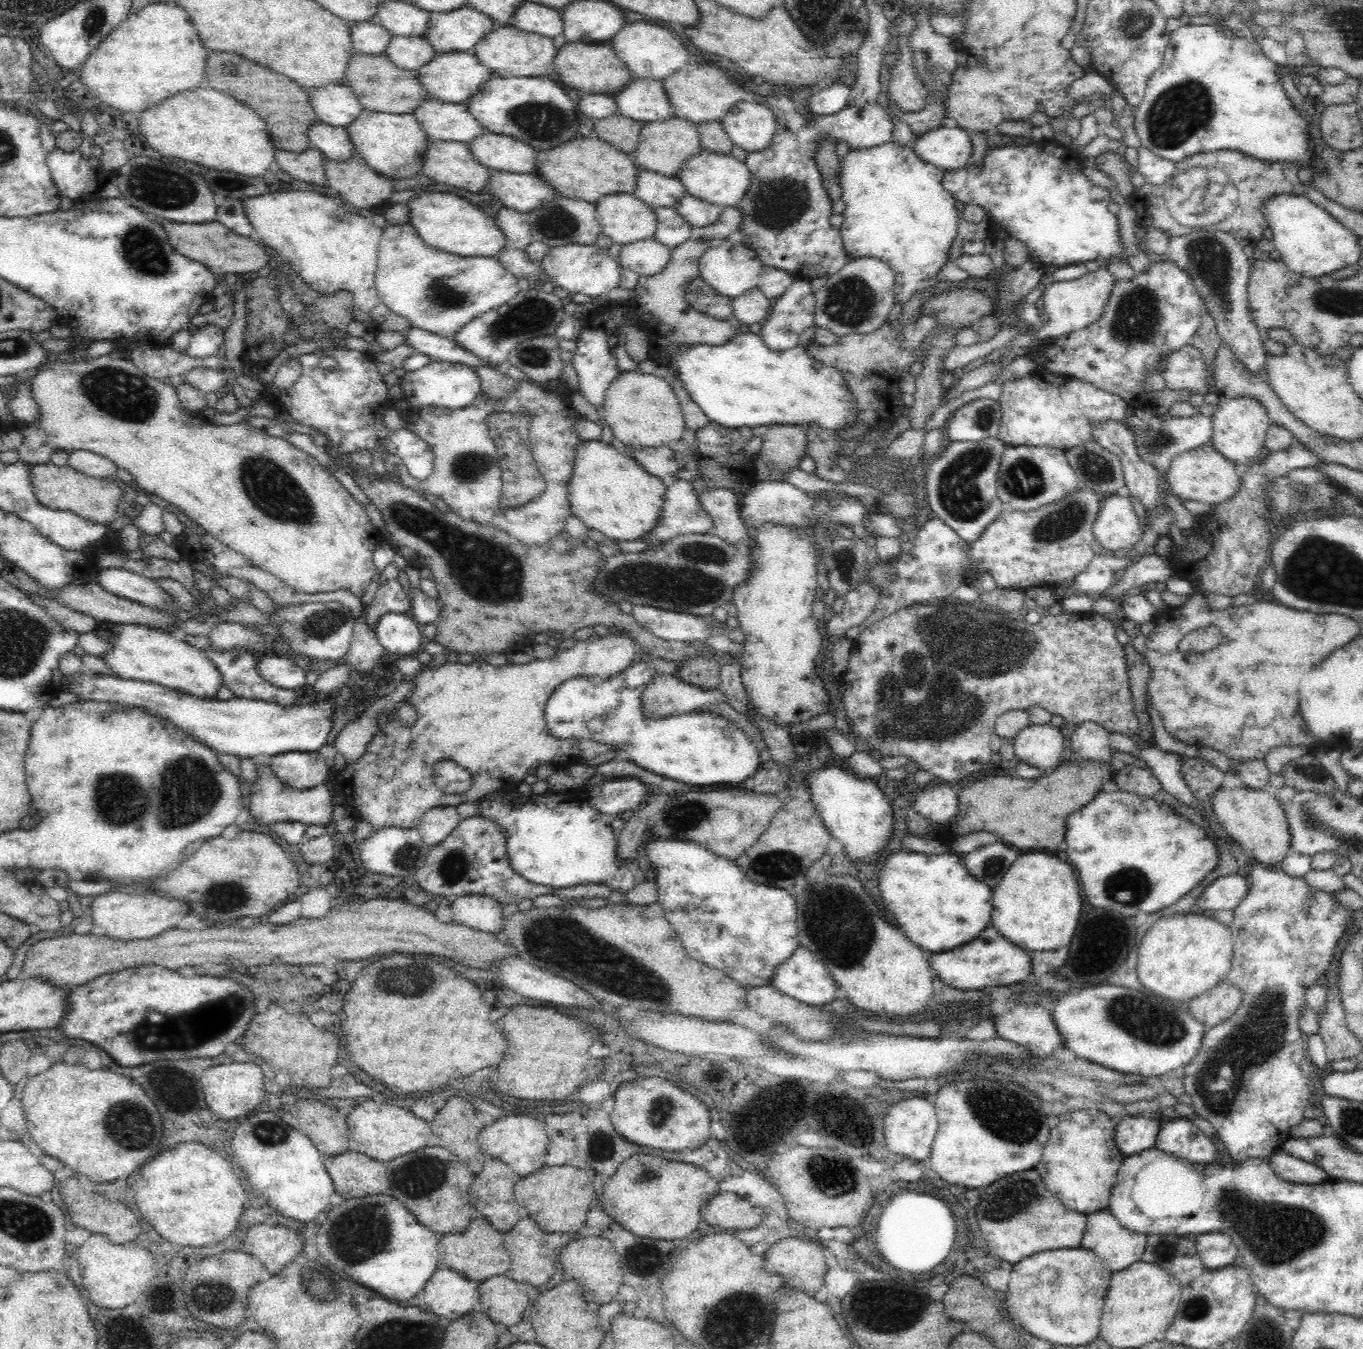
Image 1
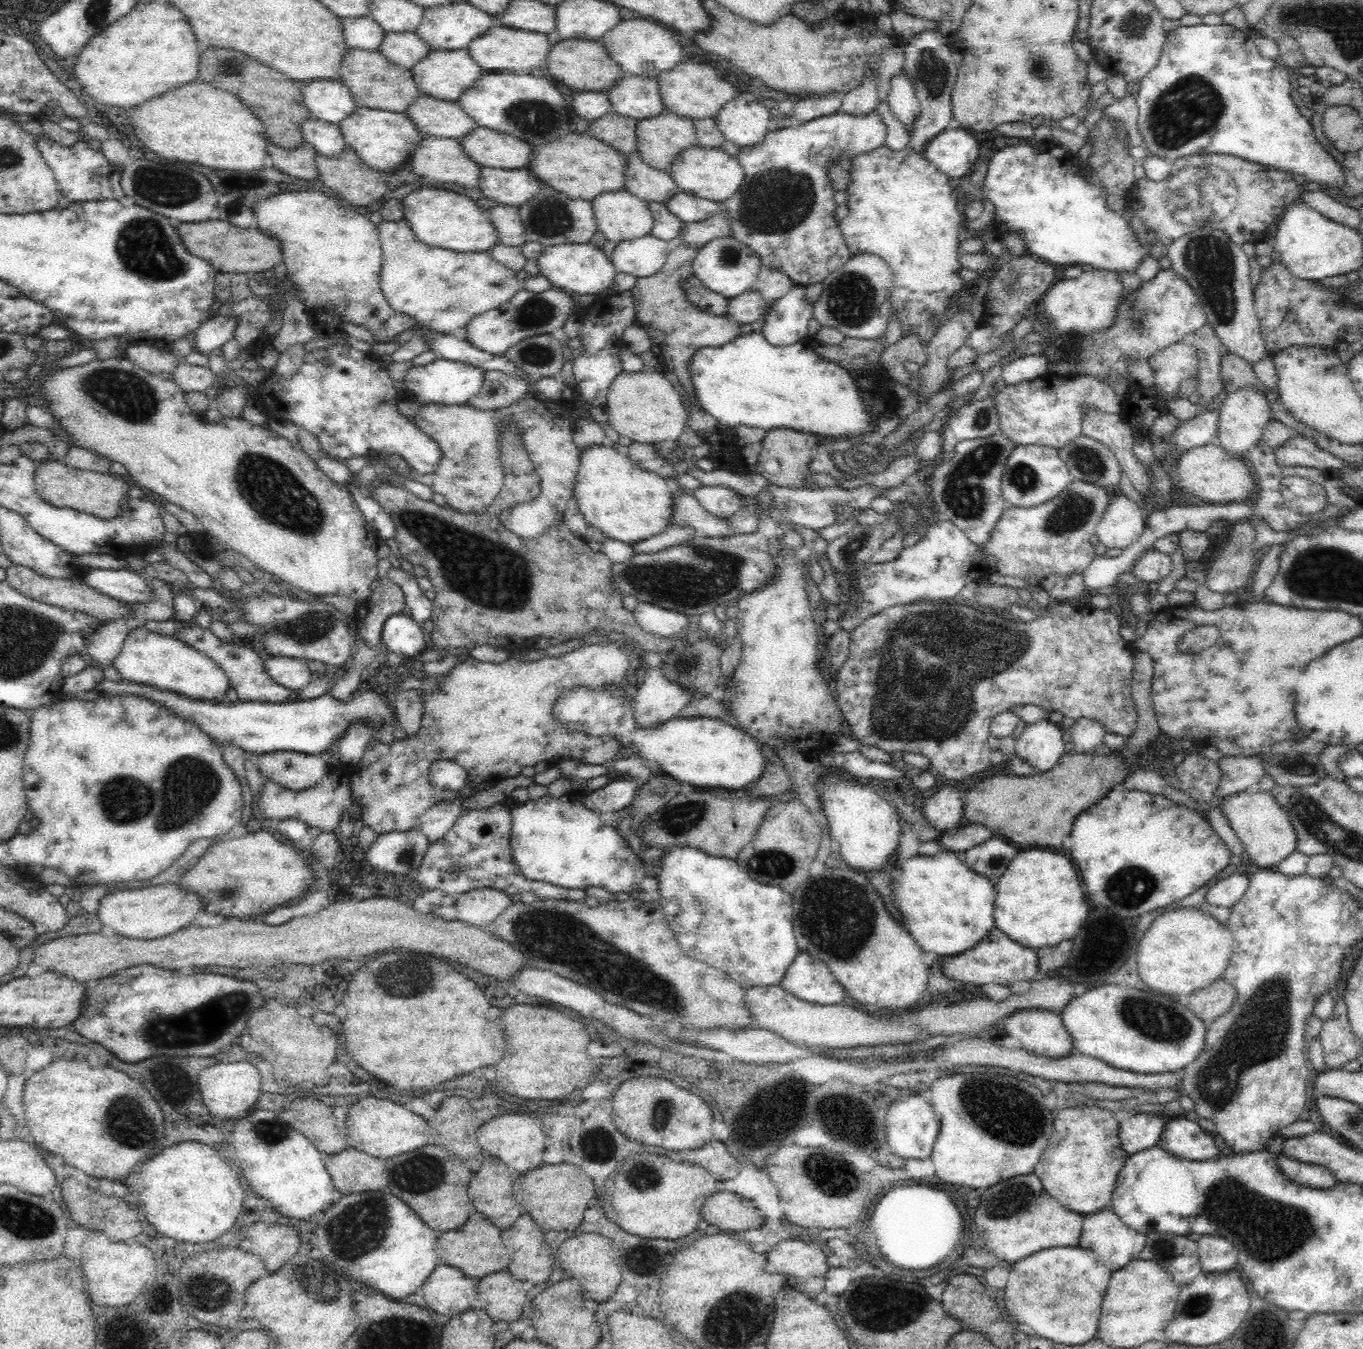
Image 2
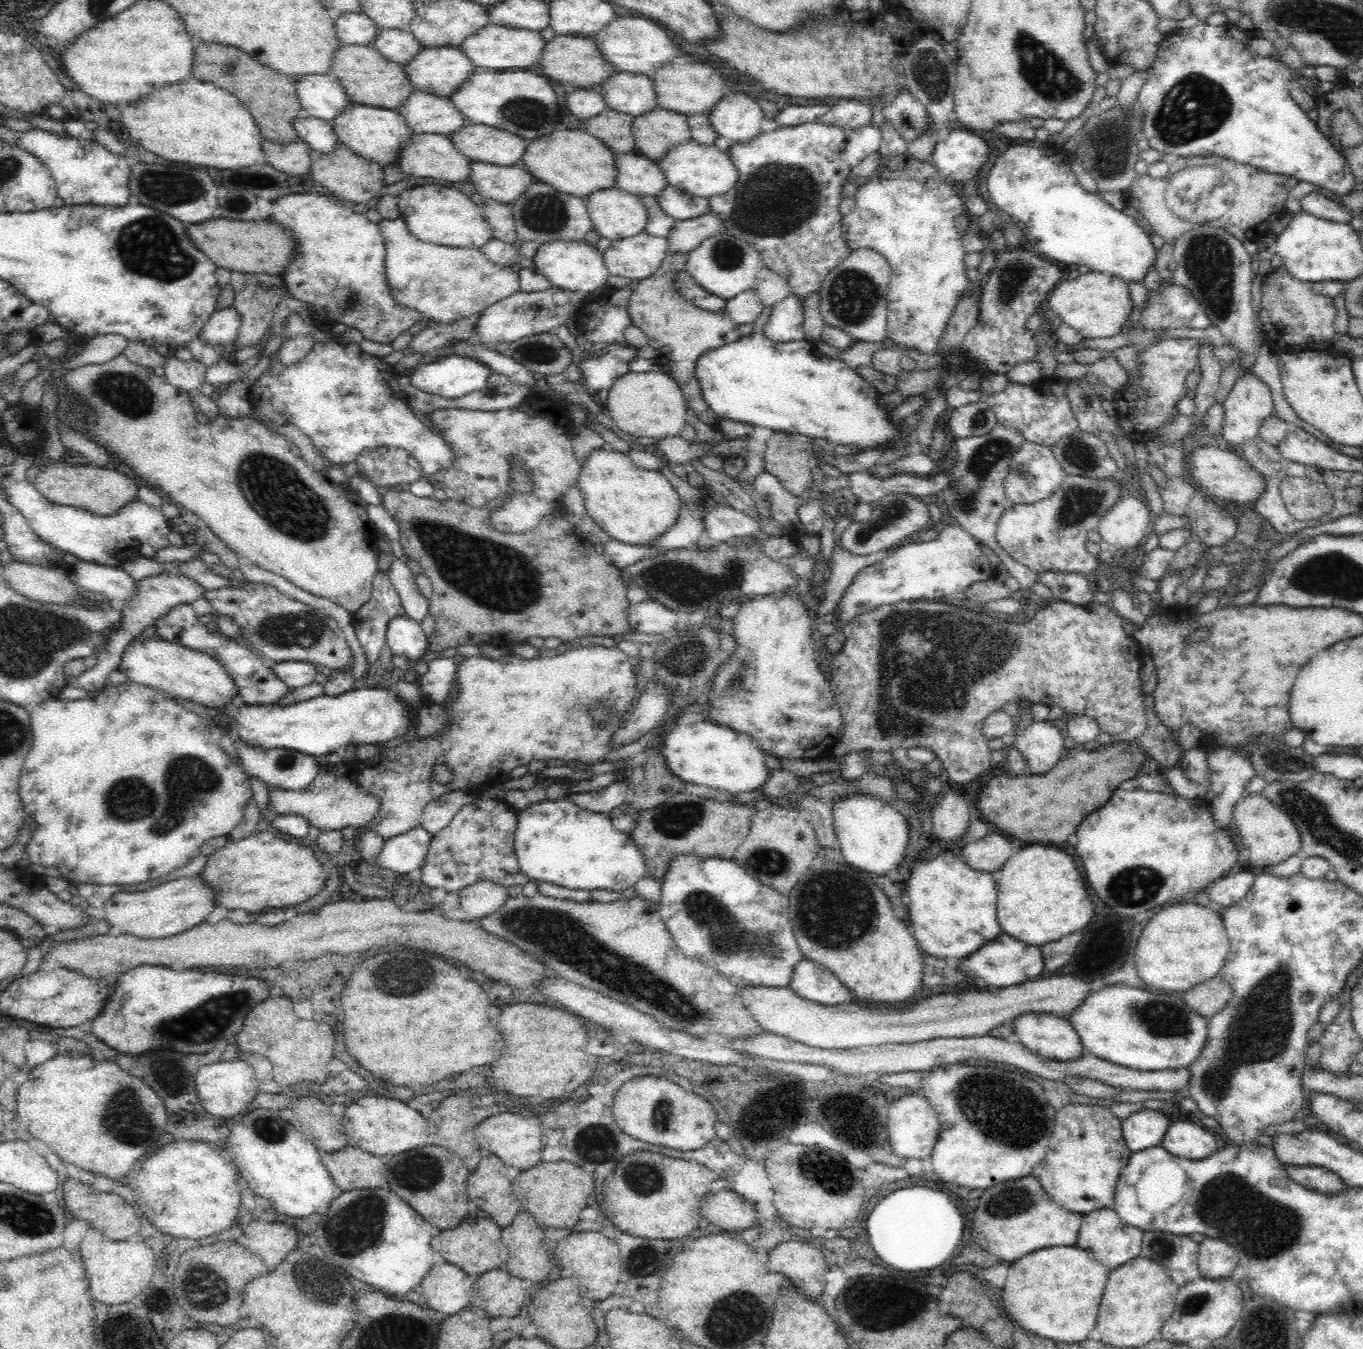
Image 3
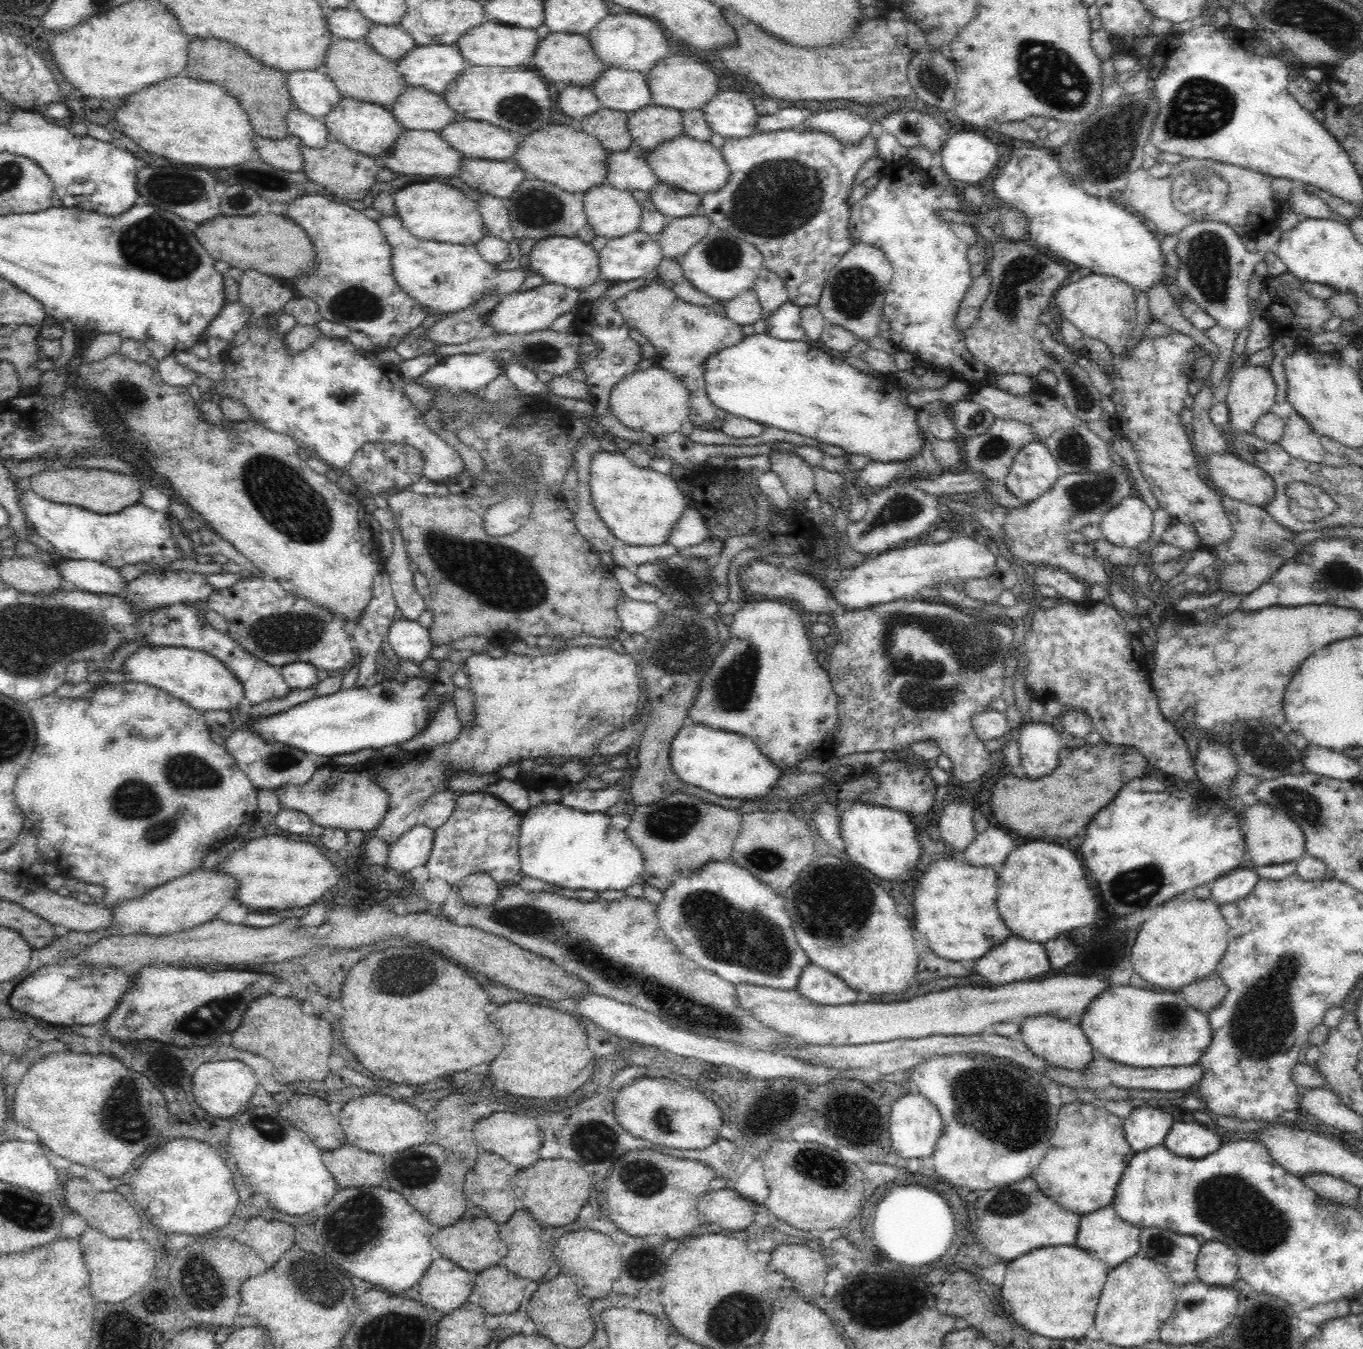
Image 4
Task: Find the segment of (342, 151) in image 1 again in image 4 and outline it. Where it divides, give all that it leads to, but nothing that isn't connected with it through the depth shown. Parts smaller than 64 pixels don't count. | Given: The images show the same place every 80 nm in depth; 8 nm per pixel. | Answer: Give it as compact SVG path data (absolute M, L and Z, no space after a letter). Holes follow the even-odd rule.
M294 109L287 114L285 121L289 134L300 138L302 146L319 149L324 148L329 141L327 126L321 118L314 118L299 109Z

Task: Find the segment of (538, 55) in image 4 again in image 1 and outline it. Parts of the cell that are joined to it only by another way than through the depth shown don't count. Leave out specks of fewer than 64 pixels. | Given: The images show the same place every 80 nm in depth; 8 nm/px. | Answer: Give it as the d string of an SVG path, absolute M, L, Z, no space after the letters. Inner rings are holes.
M569 42L560 46L554 57L555 71L570 88L586 94L609 94L622 90L634 76L625 62L616 56L612 45L604 43Z

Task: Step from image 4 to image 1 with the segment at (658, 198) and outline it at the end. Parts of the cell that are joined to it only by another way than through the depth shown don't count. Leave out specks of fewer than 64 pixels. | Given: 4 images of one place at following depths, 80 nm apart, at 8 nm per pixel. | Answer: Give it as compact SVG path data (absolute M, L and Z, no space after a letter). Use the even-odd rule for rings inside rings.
M686 195L680 199L675 209L692 226L704 228L718 222L718 218L720 218L725 207L706 202L692 195Z

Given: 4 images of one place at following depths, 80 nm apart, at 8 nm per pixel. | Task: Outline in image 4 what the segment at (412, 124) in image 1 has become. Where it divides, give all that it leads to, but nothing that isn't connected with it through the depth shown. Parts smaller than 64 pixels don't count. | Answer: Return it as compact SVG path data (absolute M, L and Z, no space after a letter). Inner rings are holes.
M342 97L340 104L332 112L321 118L327 126L329 140L338 141L348 148L368 156L383 156L391 149L406 130L390 109L370 102L361 102L355 98Z

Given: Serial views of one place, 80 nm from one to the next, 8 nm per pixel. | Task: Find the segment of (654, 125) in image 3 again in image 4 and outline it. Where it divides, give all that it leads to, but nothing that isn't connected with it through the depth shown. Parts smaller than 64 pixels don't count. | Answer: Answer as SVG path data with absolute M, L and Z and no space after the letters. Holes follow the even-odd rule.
M646 106L644 110L628 113L627 116L633 142L646 153L684 134L681 112L672 108Z

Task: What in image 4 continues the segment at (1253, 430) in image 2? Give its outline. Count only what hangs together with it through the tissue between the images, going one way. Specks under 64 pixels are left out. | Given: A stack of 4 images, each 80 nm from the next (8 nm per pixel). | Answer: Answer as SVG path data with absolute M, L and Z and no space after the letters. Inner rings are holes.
M1242 366L1235 371L1230 382L1230 391L1225 401L1228 405L1228 420L1230 431L1236 438L1242 437L1244 433L1252 434L1254 425L1260 417L1270 413L1275 404L1277 387L1268 370L1261 366Z

